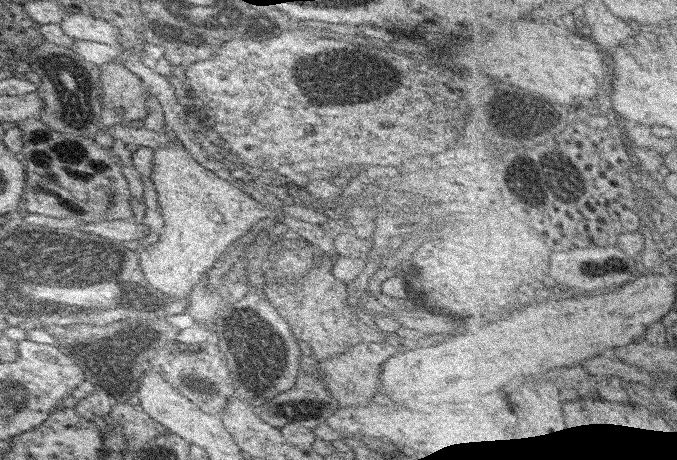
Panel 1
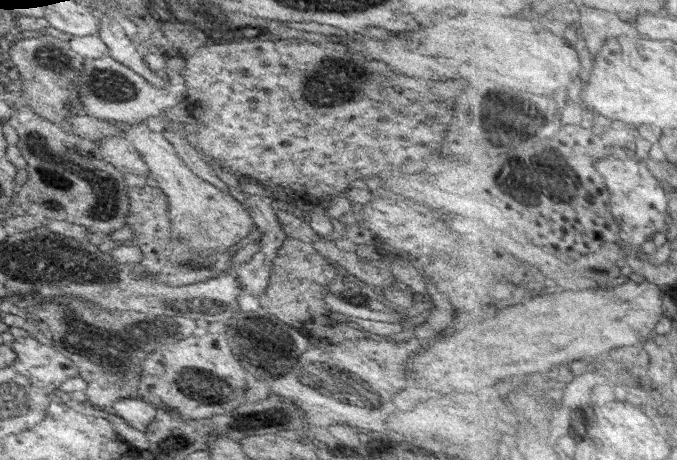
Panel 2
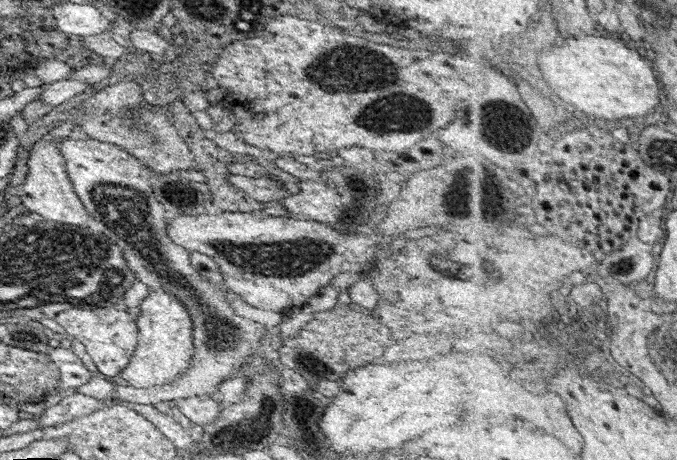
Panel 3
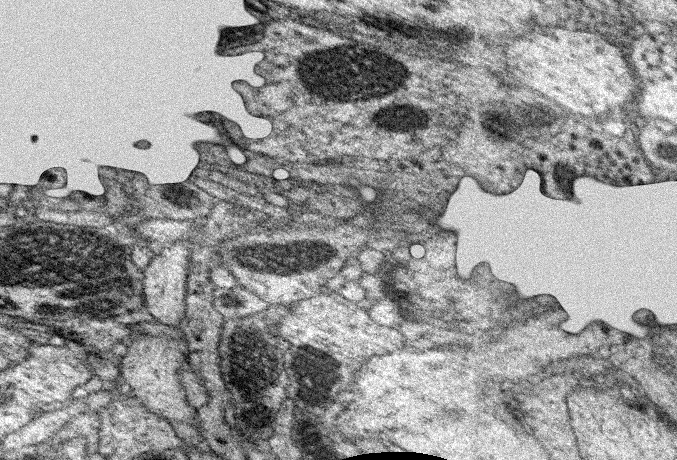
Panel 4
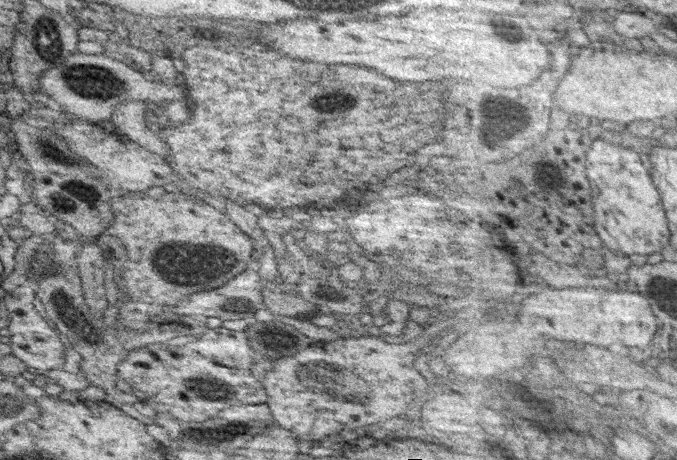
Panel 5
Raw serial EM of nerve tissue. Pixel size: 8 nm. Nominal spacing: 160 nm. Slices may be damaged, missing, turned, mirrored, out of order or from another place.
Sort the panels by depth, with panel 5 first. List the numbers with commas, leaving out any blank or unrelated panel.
5, 2, 1, 4, 3

